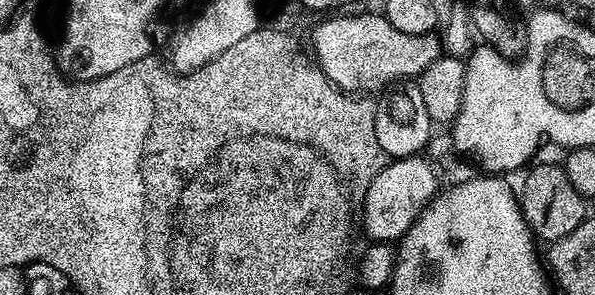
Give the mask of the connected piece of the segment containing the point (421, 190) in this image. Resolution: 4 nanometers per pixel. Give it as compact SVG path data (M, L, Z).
M410 155L407 159L395 159L368 185L368 193L360 208L360 227L374 243L393 244L417 221L418 215L430 204L440 190L439 168L422 155Z

